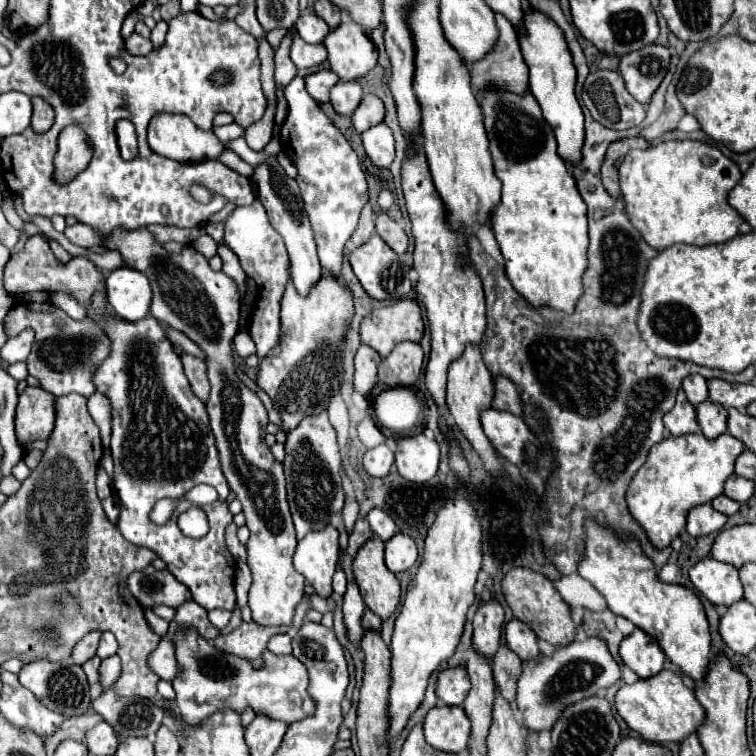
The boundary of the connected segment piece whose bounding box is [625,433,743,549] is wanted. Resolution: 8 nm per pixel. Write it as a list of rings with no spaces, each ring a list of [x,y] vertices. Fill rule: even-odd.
[[[693,433],[669,437],[653,445],[645,465],[631,479],[625,493],[631,517],[643,527],[653,547],[669,547],[671,541],[685,529],[687,511],[697,505],[709,503],[713,497],[723,493],[723,485],[733,475],[735,459],[741,453],[743,445],[735,437],[729,437],[729,433],[723,433],[713,441],[701,437],[701,433]],[[685,441],[689,451],[685,451]]]

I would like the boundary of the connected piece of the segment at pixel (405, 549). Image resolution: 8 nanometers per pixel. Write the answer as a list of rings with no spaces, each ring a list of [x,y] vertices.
[[[397,533],[385,543],[385,565],[391,573],[409,571],[417,563],[417,545],[409,535]]]

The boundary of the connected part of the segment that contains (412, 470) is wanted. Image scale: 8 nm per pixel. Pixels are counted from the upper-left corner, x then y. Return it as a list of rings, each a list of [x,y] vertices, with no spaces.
[[[423,433],[413,437],[401,437],[397,441],[395,465],[399,475],[411,483],[429,481],[439,469],[439,443],[435,439],[427,439]]]

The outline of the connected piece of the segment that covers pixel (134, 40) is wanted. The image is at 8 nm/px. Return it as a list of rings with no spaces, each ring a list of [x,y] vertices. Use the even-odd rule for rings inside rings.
[[[133,33],[129,39],[125,39],[125,47],[127,47],[127,51],[129,51],[131,55],[149,55],[151,49],[153,49],[151,41],[149,41],[149,39],[143,39],[143,37],[137,35],[137,33]]]

